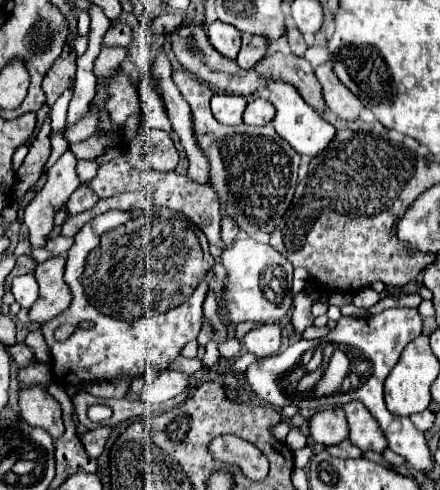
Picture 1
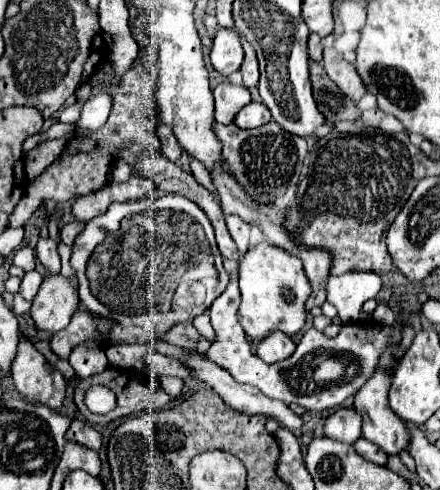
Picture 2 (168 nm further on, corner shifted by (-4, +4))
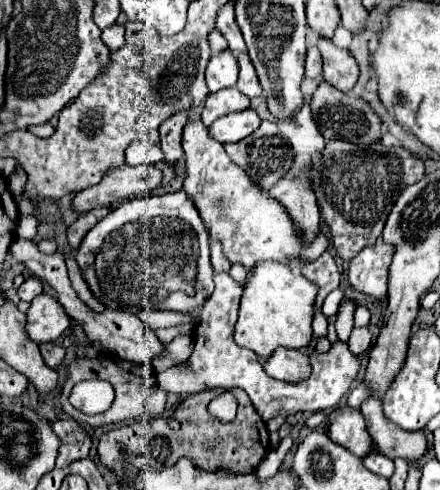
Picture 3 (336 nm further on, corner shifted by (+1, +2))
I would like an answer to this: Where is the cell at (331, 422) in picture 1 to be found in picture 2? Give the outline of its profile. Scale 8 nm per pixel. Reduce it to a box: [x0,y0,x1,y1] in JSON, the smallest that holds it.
[325,408,363,444]

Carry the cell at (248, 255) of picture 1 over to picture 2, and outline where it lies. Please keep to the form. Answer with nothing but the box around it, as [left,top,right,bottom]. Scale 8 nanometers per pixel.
[237,242,311,364]

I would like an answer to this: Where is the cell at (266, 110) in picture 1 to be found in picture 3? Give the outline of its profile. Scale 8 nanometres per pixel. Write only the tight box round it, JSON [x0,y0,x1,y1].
[210,110,260,144]

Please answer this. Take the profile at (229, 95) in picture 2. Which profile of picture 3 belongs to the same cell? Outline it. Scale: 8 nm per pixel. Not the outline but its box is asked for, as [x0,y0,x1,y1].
[202,88,250,126]

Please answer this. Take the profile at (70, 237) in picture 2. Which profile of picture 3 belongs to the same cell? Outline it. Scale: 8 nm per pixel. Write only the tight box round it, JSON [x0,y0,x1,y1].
[66,208,110,250]

